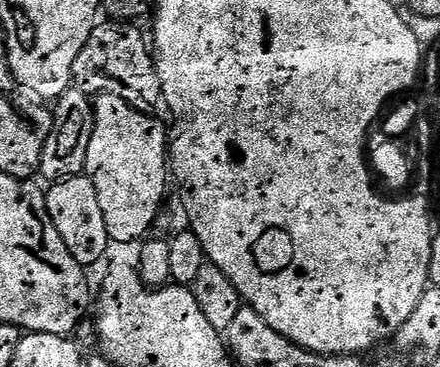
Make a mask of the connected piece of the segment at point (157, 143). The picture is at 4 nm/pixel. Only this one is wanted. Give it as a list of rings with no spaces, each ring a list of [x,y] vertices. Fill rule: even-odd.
[[[100,93],[94,98],[95,122],[93,139],[89,139],[89,155],[85,175],[97,191],[101,202],[101,215],[105,215],[105,227],[117,246],[142,242],[148,236],[151,224],[159,217],[163,196],[169,189],[169,129],[158,121],[158,116],[134,109],[117,95]]]

